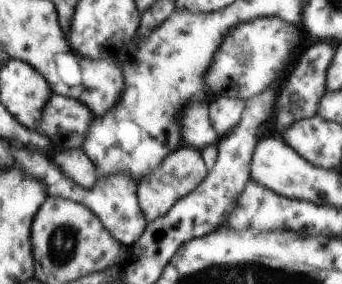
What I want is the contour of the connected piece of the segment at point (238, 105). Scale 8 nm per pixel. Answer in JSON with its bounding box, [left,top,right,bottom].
[208,95,243,138]

